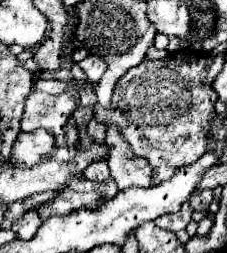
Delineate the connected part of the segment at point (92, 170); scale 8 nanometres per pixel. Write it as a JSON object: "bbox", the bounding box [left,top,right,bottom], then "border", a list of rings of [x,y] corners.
{"bbox":[81,161,109,181],"border":[[[95,161],[95,163],[91,163],[81,175],[83,175],[85,179],[91,179],[91,181],[107,181],[107,179],[109,179],[107,161]]]}

